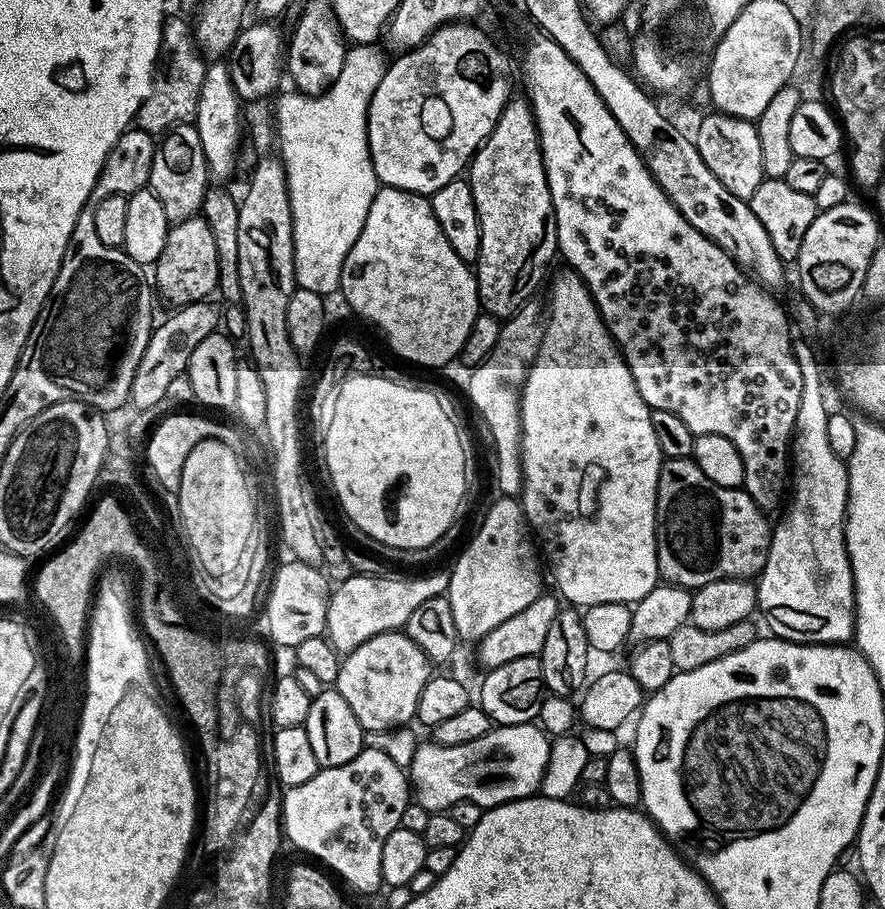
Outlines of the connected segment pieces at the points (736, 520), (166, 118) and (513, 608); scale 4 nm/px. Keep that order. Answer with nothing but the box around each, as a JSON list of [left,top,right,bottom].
[[656,458,773,590],[135,14,206,134],[446,495,542,642]]

